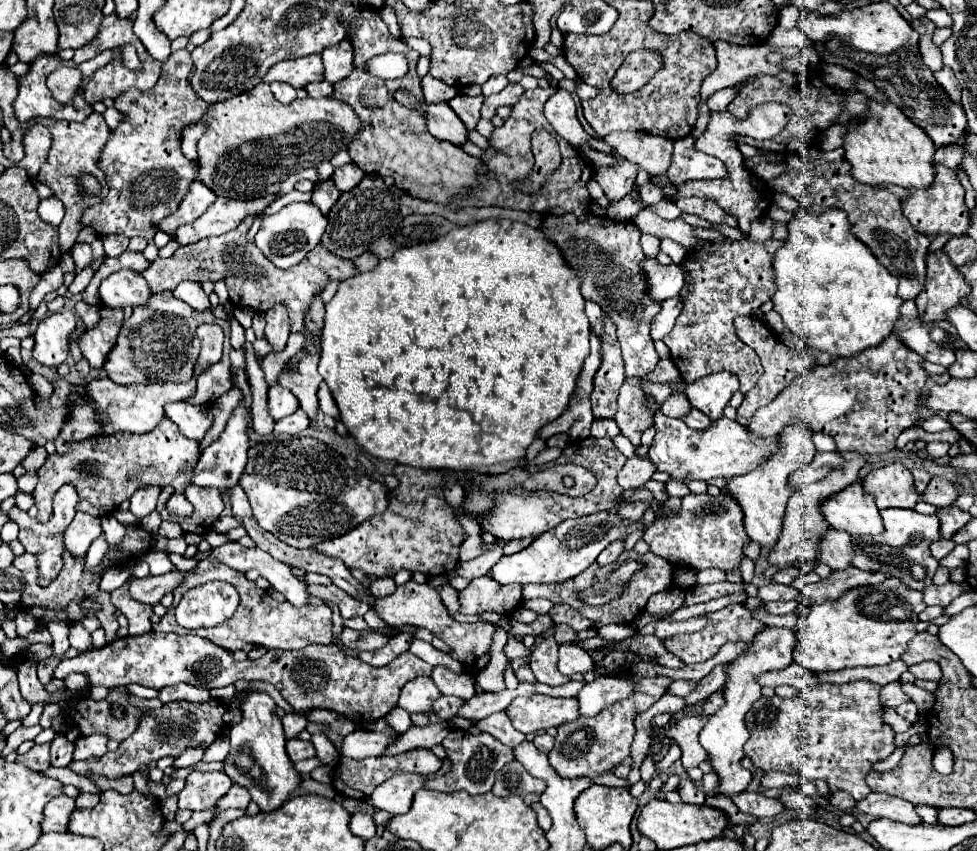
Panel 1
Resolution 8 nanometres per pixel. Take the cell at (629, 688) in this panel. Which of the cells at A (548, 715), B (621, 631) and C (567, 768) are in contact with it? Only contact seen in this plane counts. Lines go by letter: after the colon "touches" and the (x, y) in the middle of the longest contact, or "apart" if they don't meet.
A: touches (578, 706)
B: apart
C: touches (621, 699)

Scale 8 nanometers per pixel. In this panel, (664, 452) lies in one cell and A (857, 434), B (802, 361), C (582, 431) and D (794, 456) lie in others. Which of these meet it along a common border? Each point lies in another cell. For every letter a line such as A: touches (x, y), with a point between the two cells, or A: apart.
A: touches (759, 435)
B: touches (740, 423)
C: apart
D: touches (763, 463)

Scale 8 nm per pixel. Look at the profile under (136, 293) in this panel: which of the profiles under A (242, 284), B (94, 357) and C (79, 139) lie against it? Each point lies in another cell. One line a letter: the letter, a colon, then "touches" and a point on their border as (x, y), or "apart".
A: touches (147, 282)
B: touches (112, 307)
C: apart

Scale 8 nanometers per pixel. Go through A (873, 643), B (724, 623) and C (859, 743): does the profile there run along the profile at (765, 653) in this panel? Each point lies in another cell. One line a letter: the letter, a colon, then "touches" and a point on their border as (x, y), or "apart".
A: touches (795, 645)
B: touches (756, 634)
C: touches (746, 726)

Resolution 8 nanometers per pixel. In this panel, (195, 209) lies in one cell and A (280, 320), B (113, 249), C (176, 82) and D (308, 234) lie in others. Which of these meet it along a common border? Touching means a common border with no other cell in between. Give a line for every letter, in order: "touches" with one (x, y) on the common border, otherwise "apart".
A: apart
B: apart
C: touches (179, 203)
D: apart

